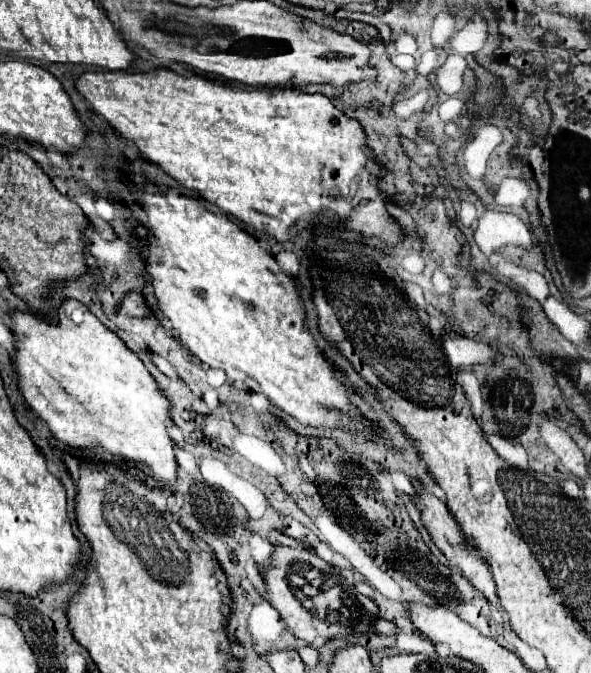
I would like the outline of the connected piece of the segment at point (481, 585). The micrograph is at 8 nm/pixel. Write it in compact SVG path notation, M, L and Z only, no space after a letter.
M425 485L421 487L421 491L417 489L415 495L417 495L417 509L421 511L423 527L425 527L427 533L431 535L433 543L435 543L435 545L443 551L443 555L447 557L451 569L461 571L463 575L465 575L465 571L473 571L473 579L471 579L473 585L475 585L479 591L483 591L491 601L497 601L495 583L493 583L493 579L491 579L491 571L489 571L487 563L485 563L483 559L479 559L479 555L477 555L473 549L469 549L469 545L465 545L465 539L463 539L463 535L461 535L461 531L459 531L459 527L457 527L453 515L449 515L445 503L443 503L441 499L437 499L437 497L433 495L433 491L431 491L429 487L425 487Z

